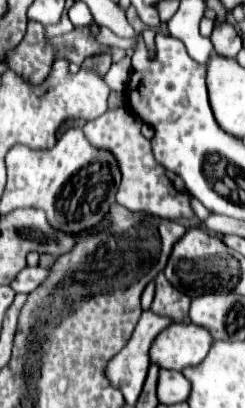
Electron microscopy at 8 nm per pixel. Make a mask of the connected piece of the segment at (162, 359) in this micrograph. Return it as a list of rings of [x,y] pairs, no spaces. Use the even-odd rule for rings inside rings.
[[[194,323],[168,325],[156,337],[150,349],[150,359],[162,369],[184,371],[186,367],[196,367],[206,359],[212,341],[214,337],[206,327]]]

